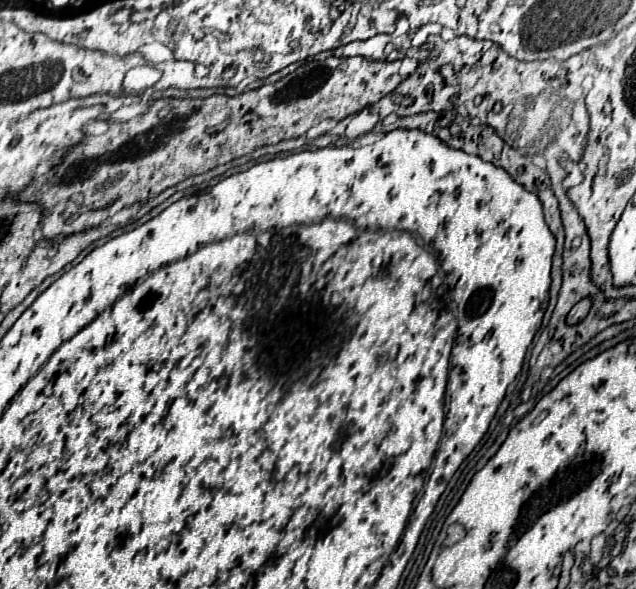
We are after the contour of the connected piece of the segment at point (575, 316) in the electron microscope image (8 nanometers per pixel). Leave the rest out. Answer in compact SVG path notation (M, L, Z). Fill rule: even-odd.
M590 298L580 300L580 302L578 302L578 304L576 304L576 306L570 310L570 314L568 314L566 322L568 322L568 324L578 324L580 320L584 320L584 318L588 316L590 308L592 308L592 300L590 300Z

